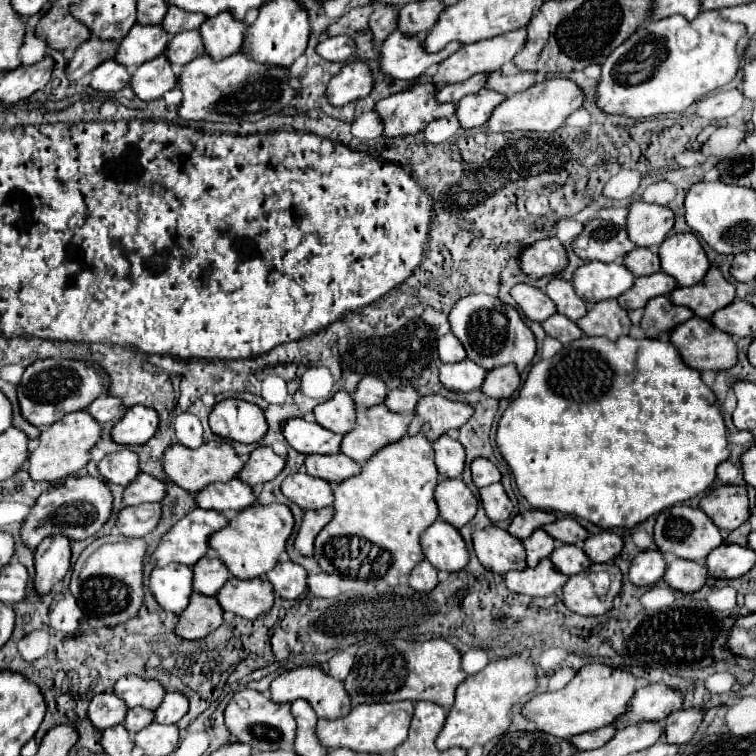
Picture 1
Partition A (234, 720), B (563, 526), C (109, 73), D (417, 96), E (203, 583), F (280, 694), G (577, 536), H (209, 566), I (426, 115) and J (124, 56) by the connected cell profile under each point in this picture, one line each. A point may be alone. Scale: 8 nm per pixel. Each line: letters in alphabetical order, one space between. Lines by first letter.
A
B G
C
D I
E H
F
J

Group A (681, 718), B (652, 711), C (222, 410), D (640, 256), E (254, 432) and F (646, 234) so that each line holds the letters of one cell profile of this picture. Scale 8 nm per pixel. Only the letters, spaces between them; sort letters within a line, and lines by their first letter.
A
B
C E
D
F

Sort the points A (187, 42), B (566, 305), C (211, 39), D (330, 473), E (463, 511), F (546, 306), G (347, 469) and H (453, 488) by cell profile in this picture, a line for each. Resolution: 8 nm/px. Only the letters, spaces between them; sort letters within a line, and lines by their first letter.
A
B
C
D G
E H
F

